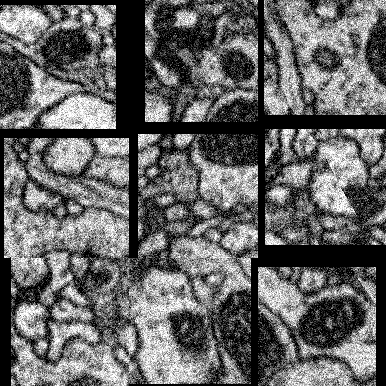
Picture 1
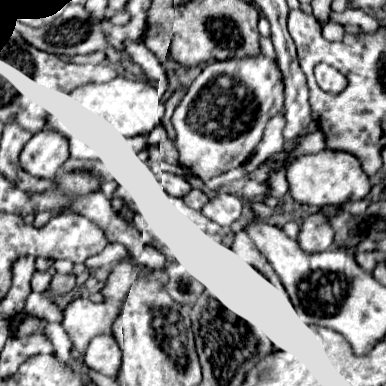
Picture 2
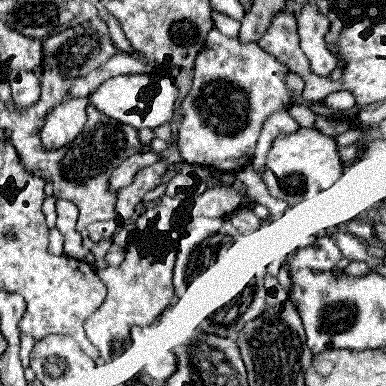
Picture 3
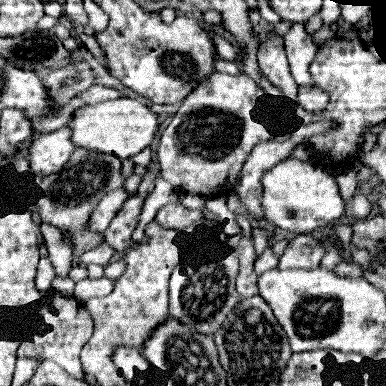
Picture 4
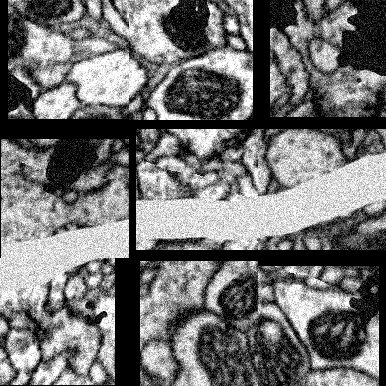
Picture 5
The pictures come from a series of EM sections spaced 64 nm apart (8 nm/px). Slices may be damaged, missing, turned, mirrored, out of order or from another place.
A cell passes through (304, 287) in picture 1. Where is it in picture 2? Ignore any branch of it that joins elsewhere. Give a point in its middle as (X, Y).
(315, 236)

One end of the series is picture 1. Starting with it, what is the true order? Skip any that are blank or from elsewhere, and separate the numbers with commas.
1, 2, 5, 4, 3

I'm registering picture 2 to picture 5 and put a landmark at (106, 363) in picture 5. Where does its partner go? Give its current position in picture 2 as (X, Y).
(77, 363)

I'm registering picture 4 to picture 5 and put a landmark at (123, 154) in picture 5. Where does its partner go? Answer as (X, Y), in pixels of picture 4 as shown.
(124, 186)

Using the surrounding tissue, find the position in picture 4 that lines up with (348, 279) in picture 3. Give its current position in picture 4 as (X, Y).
(328, 281)

